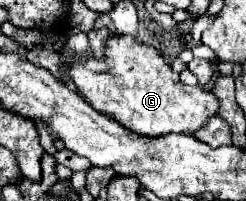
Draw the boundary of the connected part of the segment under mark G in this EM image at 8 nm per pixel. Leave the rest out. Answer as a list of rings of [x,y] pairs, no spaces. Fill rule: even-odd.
[[[111,36],[105,42],[105,58],[95,60],[93,56],[81,56],[81,62],[69,66],[69,76],[75,80],[79,94],[99,112],[105,112],[117,120],[123,128],[157,138],[165,134],[191,134],[203,128],[211,116],[217,114],[219,100],[211,90],[199,86],[185,86],[179,74],[165,64],[161,54],[135,42],[131,36]]]

